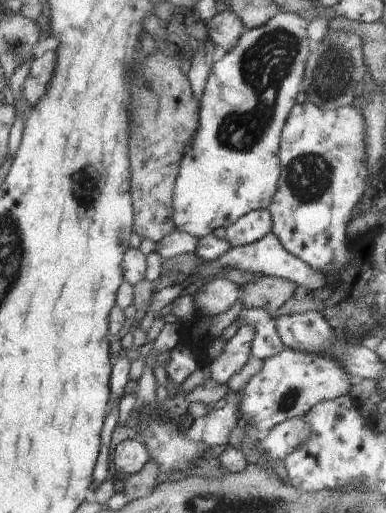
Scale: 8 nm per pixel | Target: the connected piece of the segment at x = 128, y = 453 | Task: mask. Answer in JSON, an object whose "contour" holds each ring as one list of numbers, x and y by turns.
{"contour":[[126,440,114,449,112,463,116,467,117,477,123,478,139,473,149,459,149,452,142,443,135,440]]}

